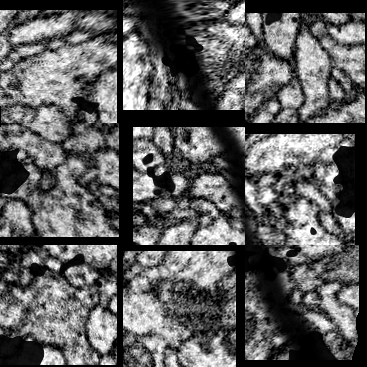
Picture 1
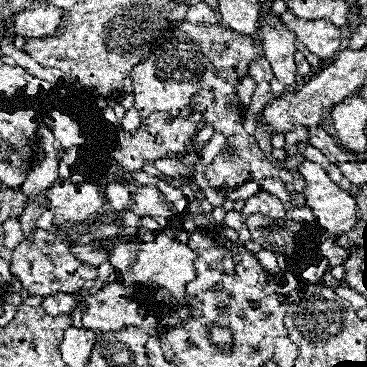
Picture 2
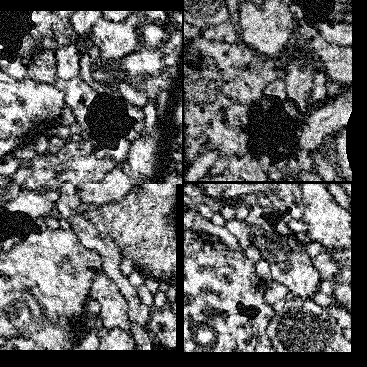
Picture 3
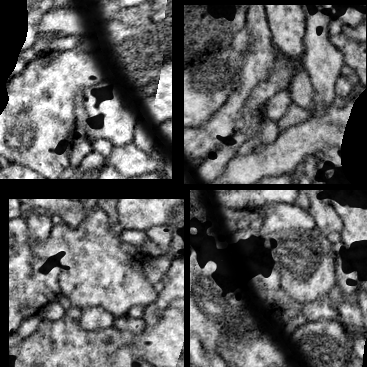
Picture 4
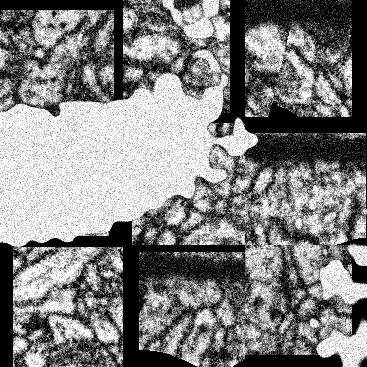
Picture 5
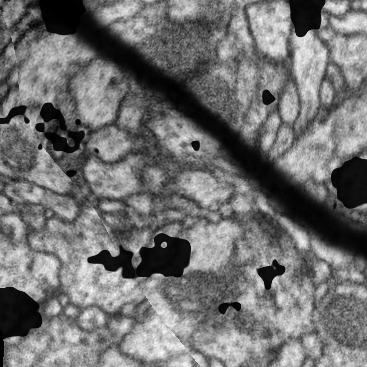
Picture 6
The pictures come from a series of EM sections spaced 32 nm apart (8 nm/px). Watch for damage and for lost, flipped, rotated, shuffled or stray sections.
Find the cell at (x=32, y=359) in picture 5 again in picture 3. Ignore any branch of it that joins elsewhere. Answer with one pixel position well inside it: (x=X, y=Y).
(x=239, y=228)

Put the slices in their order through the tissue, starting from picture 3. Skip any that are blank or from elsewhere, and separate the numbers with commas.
3, 2, 1, 6, 4, 5

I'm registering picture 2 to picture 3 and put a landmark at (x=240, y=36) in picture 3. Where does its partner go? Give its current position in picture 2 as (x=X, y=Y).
(x=218, y=15)

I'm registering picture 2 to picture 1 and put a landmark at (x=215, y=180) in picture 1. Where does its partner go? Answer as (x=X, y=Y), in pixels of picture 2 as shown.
(x=156, y=194)

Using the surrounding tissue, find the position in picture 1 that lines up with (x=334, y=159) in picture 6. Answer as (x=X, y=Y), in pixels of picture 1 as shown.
(x=346, y=140)

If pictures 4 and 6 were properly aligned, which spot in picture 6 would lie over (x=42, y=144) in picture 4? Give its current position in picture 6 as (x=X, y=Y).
(x=42, y=164)

